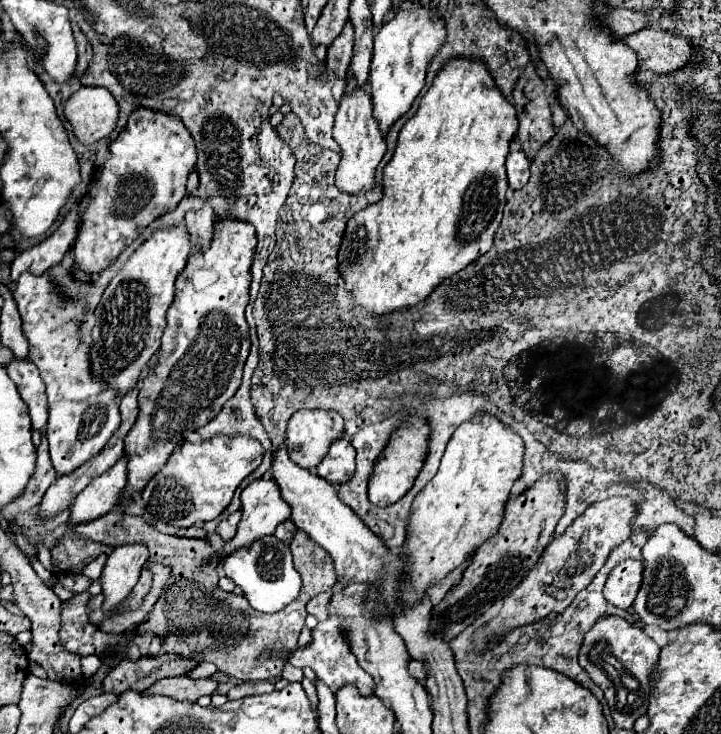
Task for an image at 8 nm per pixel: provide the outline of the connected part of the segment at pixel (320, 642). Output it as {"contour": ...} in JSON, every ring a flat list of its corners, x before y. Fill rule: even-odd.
{"contour":[[331,614,325,622,319,622,317,628,313,630,313,642,305,648,297,648,293,654,289,654,285,662,299,666,299,668,309,666,325,684,329,684,333,692,337,692,343,684,355,684,359,692,365,696,373,692,373,680,367,672,363,672,363,668,357,664,357,660,349,652,349,644,341,634,341,616,337,614]]}

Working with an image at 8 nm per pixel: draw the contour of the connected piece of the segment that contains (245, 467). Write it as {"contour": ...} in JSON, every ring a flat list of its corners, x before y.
{"contour":[[213,436,211,440,203,440,199,444,183,442,183,446,169,456,165,468,161,468,161,472,149,480,143,492,147,512,155,522,171,524,177,528,189,528,215,520,229,506,237,486,261,464,261,458,263,458,263,448,251,436]]}

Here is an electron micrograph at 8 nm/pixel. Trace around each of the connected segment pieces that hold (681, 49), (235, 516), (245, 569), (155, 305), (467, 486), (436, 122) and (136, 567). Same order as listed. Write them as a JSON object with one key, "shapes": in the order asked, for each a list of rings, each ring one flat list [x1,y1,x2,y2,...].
{"shapes":[[[645,28,633,36,625,36,623,40,639,56,639,72,651,70,655,74,667,74,689,62,695,64,695,58,699,58,699,52,691,40,663,30]],[[237,510,237,512,233,512,231,516,227,516,225,520,221,520,219,524,217,524,217,534,227,542,227,540,231,540,233,536,235,536,235,532,237,532,237,524,239,524,239,520,241,520,241,512]],[[265,536,253,542,251,548,243,548,227,556,223,562,223,570,227,578,233,580,233,584,243,590,243,596,257,612,269,612,269,614,279,612,289,602,293,602,301,590,301,576,293,568,291,550,275,536]],[[185,226,155,230,113,276,95,308,91,370,97,380,117,388,119,398,139,382,141,370,161,346,161,334,167,326,165,314,175,294,175,278,185,268,189,250,191,236]],[[479,410,473,418,459,424,459,428,455,428,445,448,445,454,441,458,439,472,419,492,411,508,409,526,407,526,409,558,407,558,405,578,401,586,403,600,407,600,409,606,415,604,427,592,433,580,443,580,451,570,463,564,467,556,471,556,487,538,491,538,497,532,503,520,503,510,505,510,505,502,509,500,509,492,523,470,523,452,525,448,523,448,521,436,485,410]],[[457,56,457,60,449,60,449,64,445,64,445,68,439,70,437,78,433,80,433,86,421,98,419,110,415,112,413,118,409,118,405,122,405,126,399,132,395,154,393,154,391,162,385,166,385,176,383,176,385,198,379,200,377,204,367,206,365,210,357,212,347,222,345,238,343,238,343,244,339,250,339,268,341,268,341,276,345,278,347,290,351,292,351,300,355,304,363,306,367,310,367,314,381,316,381,314,389,314,389,312,409,308,409,306,423,302,433,292,433,288,437,288,447,276,457,274,459,270,463,270,471,262,475,262,481,254,485,254,493,246,493,236,495,236,495,230,499,228,501,214,505,208,505,190,507,190,505,158,509,154,509,142,515,136,517,126,519,126,515,114,517,114,515,108,501,96,501,90,497,88,493,76,485,68,485,64,481,64,481,60,465,60,465,56]],[[123,544,111,552,101,574,105,610,113,610,127,598,141,576,141,566,149,558,145,544]]]}

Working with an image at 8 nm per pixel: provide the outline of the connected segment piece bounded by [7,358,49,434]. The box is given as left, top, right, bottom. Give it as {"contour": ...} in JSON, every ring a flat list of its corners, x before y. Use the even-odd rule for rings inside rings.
{"contour":[[13,360,7,366,7,374,9,378,15,382,17,392,21,396,21,400,27,404,29,408,29,416,31,416,31,428,37,432,45,432,47,426,47,398,45,398,45,384,39,376,37,366,31,360]]}

